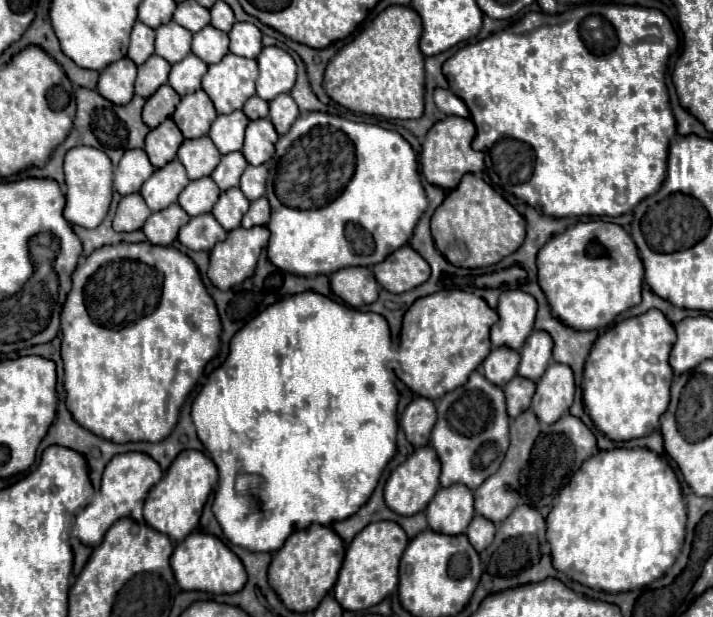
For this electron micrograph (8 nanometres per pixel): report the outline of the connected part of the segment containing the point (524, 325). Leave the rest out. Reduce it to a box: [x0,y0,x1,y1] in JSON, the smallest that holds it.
[491,290,537,350]

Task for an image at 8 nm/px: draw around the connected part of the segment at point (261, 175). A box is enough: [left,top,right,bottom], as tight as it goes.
[239,164,267,200]

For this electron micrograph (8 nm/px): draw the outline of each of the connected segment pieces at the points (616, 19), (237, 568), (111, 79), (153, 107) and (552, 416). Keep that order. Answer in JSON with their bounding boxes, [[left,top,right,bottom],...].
[[443,4,677,218],[171,530,247,594],[97,58,137,104],[143,84,181,128],[531,362,575,424]]

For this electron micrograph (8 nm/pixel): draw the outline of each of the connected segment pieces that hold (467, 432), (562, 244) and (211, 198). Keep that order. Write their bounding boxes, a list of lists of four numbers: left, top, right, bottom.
[[431,370,509,490],[537,222,643,330],[179,176,221,216]]

